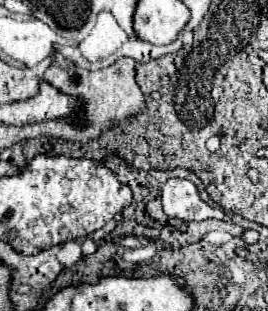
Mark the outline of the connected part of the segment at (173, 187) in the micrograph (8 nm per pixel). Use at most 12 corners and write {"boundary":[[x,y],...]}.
{"boundary":[[192,181],[166,183],[166,215],[182,221],[226,219]]}

